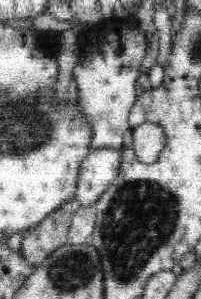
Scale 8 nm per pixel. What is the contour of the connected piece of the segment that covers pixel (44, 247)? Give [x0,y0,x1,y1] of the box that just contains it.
[20,200,76,265]

